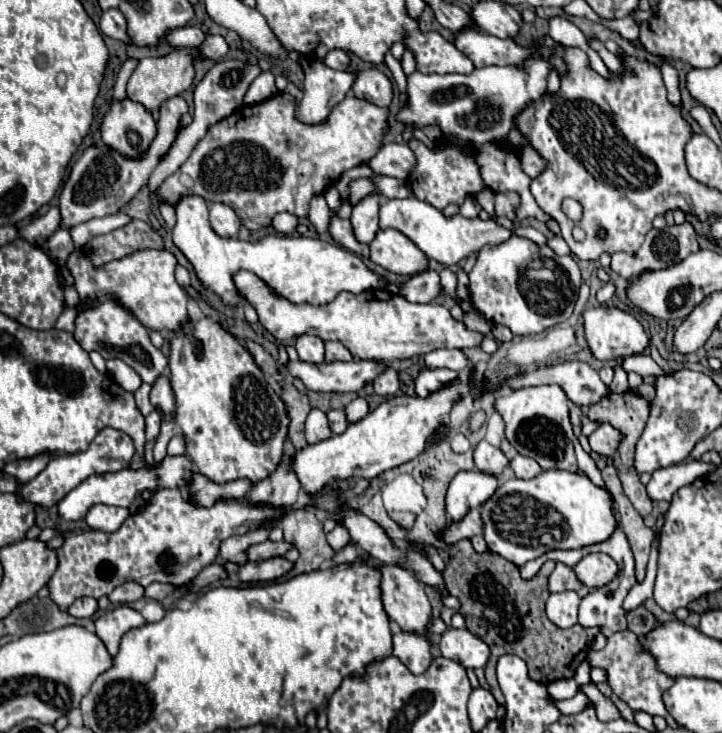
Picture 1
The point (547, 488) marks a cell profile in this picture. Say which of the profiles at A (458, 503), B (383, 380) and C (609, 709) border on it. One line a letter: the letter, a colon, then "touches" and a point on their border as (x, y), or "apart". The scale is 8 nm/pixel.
A: touches (489, 497)
B: apart
C: apart

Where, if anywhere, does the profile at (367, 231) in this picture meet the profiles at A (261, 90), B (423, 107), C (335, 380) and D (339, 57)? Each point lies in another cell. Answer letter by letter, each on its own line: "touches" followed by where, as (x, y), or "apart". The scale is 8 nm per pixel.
A: apart
B: apart
C: apart
D: apart

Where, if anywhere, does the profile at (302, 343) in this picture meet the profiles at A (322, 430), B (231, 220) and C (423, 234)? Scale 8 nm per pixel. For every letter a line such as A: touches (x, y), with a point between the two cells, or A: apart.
A: apart
B: apart
C: apart

